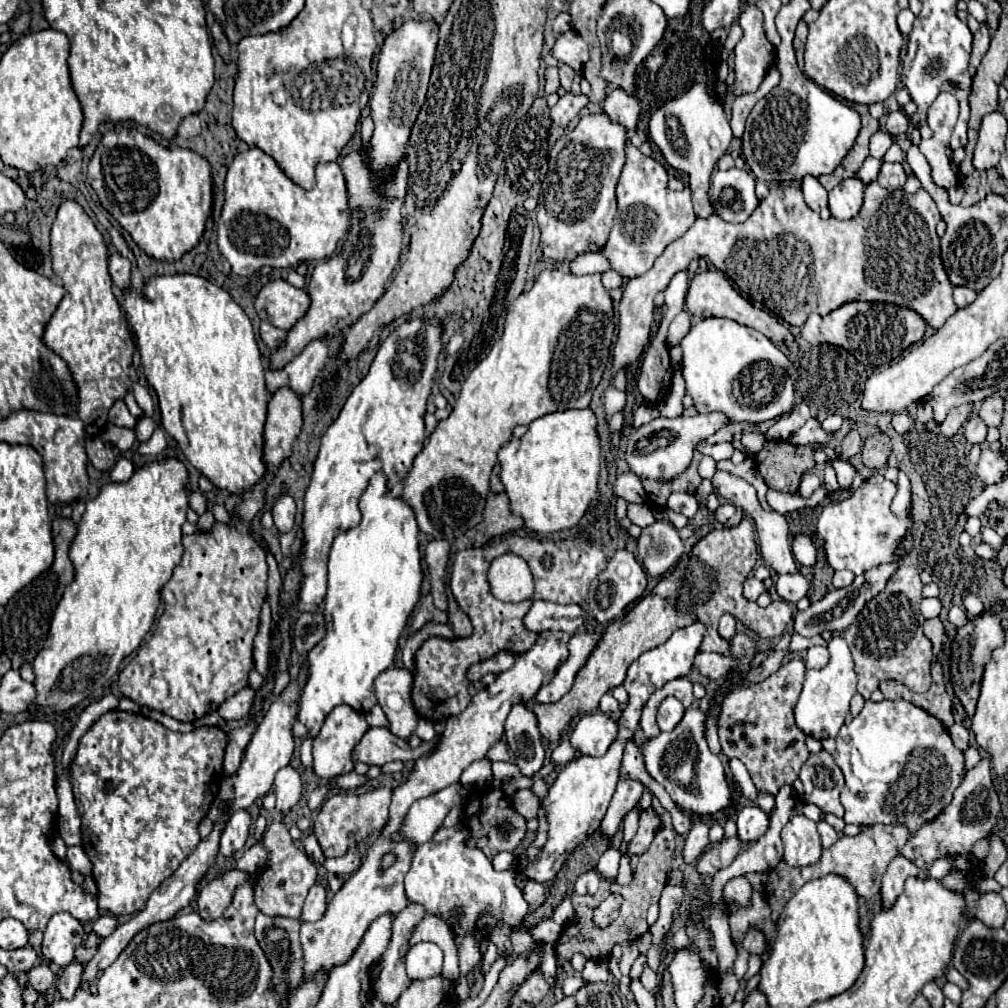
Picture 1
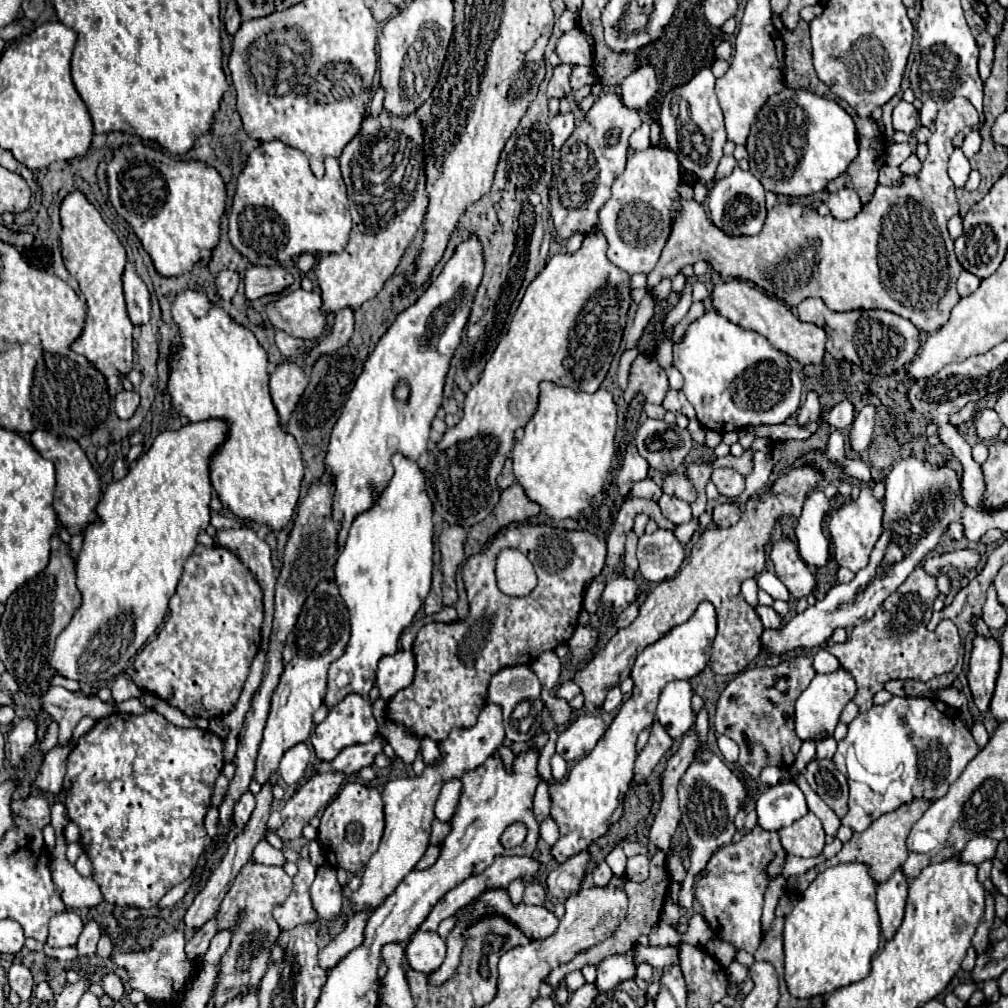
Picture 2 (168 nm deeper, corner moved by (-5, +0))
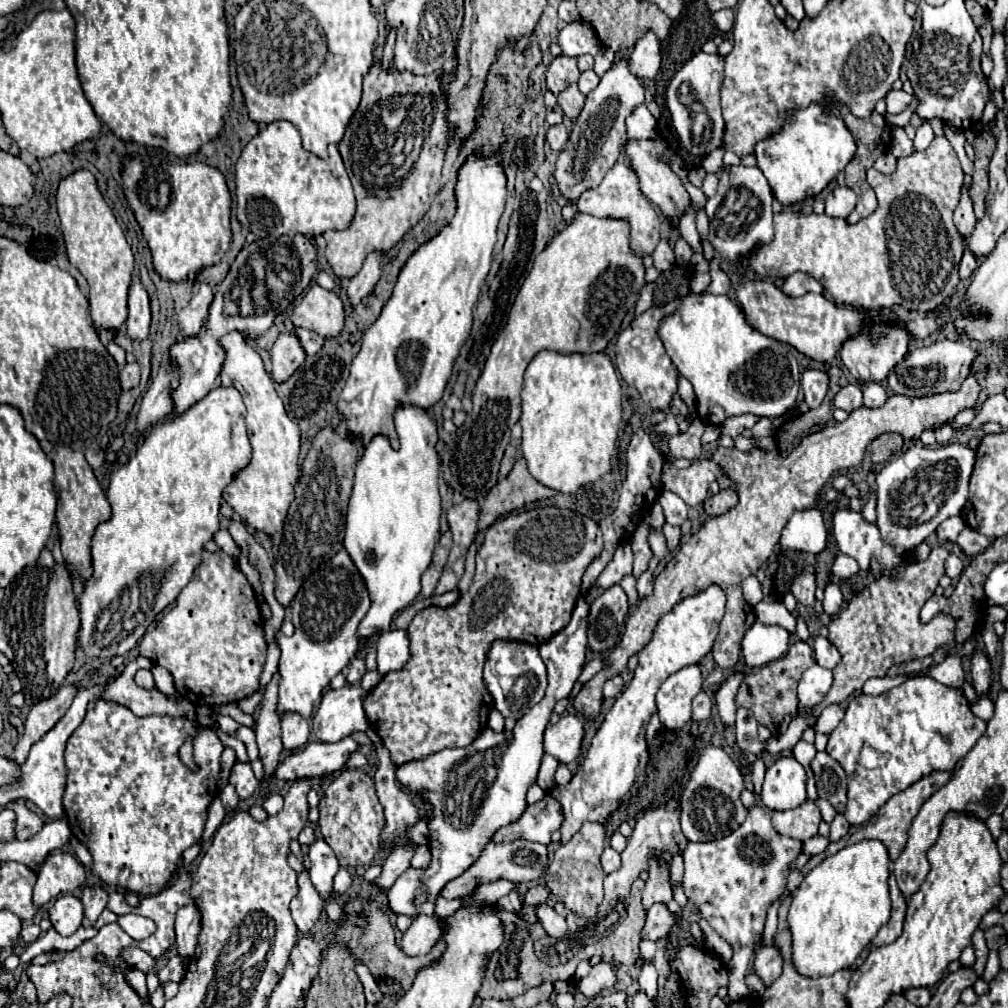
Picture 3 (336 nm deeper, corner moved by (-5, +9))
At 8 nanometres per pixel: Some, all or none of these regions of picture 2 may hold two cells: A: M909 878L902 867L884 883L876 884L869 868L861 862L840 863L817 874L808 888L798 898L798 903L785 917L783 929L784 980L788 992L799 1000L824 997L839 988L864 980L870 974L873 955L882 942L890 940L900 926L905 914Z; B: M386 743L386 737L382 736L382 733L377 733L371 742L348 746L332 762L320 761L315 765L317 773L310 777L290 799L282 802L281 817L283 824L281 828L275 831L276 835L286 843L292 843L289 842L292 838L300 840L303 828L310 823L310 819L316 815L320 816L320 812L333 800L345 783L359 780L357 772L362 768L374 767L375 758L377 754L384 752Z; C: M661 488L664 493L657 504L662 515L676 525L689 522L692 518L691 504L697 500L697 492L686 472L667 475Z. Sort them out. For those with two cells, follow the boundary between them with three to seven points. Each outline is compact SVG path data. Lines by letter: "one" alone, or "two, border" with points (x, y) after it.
A: two, border (877, 884), (875, 903), (882, 940)
B: two, border (317, 773), (328, 770), (356, 773)
C: two, border (664, 493), (680, 497), (690, 505)

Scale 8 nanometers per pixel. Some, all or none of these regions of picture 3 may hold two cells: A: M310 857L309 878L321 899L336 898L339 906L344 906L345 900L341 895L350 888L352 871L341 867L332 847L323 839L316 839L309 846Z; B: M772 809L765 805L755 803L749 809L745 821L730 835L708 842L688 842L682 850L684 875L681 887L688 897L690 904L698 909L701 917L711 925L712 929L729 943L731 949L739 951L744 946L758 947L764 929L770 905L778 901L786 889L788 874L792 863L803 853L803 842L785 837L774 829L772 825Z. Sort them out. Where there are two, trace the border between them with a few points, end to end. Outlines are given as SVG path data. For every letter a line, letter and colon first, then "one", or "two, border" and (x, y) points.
A: two, border (341, 867), (333, 876), (331, 884), (331, 890), (340, 896)
B: one

